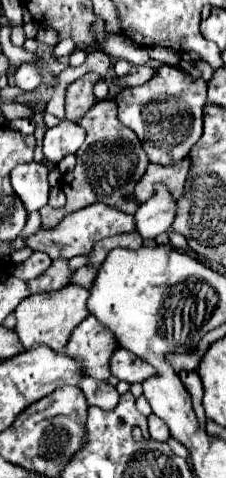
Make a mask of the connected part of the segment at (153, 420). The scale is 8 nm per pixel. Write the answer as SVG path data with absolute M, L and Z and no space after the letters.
M155 414L149 416L149 436L151 436L153 442L167 442L169 440L167 424L159 416L155 416Z

